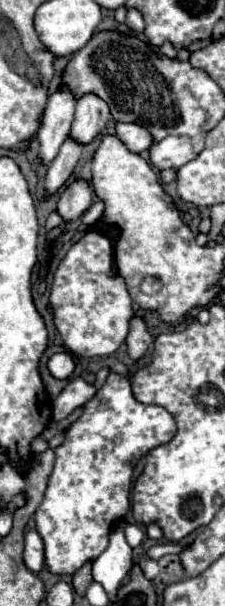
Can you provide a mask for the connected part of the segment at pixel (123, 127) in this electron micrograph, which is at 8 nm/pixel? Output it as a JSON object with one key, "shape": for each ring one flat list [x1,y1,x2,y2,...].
{"shape":[[116,124,116,136,122,140,122,144,130,150,130,152,142,152,148,150,152,144,152,136,144,126,138,124]]}

